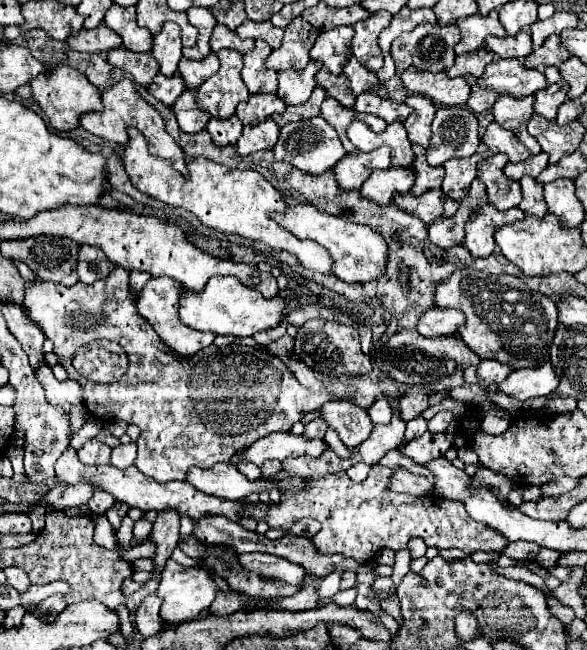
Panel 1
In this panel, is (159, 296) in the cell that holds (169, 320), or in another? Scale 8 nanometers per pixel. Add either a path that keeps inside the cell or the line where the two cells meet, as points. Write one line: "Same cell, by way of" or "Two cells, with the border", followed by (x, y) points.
Same cell, by way of (157, 309)

